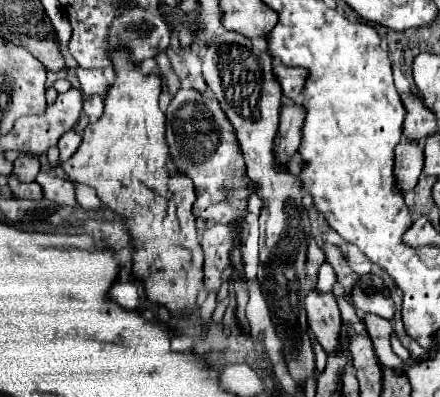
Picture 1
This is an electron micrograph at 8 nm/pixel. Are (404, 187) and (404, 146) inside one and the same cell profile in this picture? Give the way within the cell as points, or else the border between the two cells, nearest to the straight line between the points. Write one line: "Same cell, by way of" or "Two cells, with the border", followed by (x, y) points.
Same cell, by way of (412, 172)

